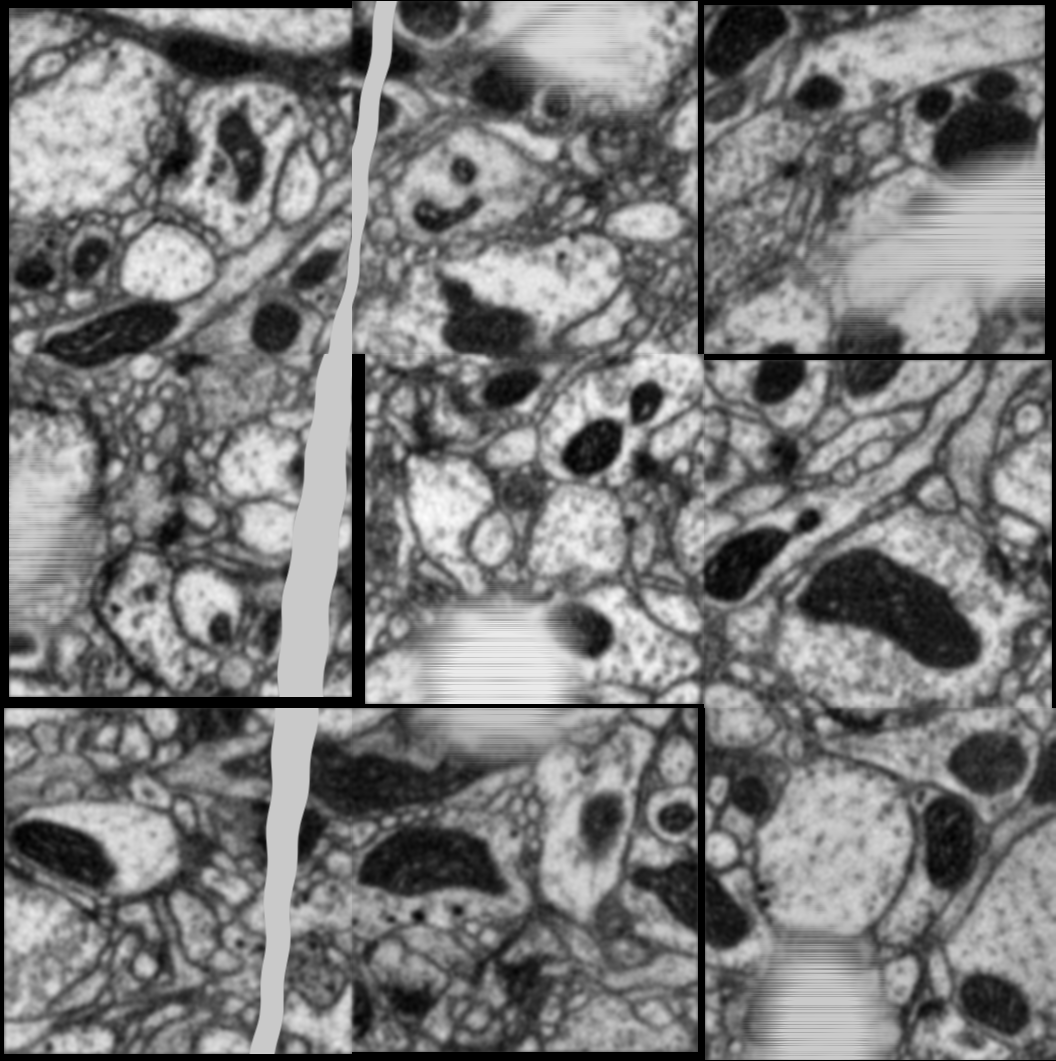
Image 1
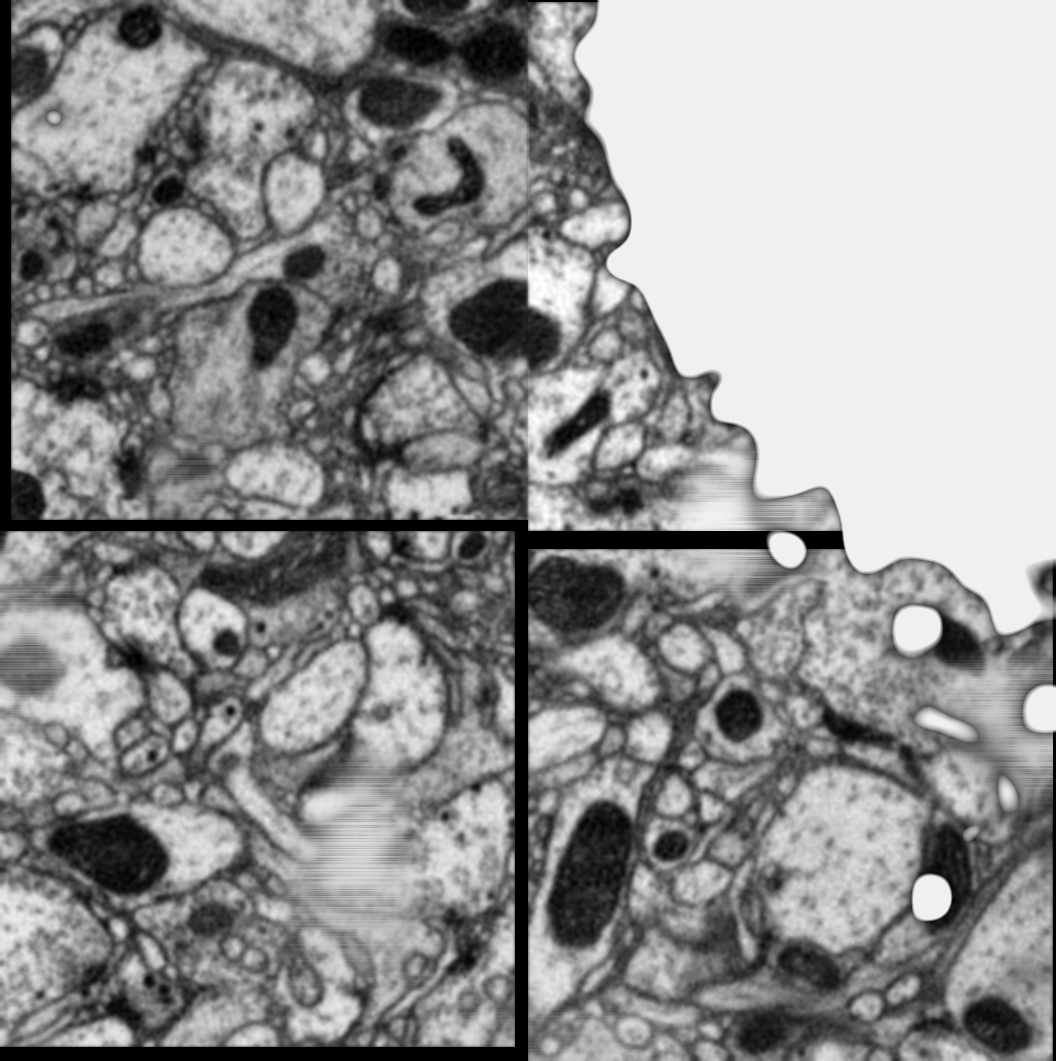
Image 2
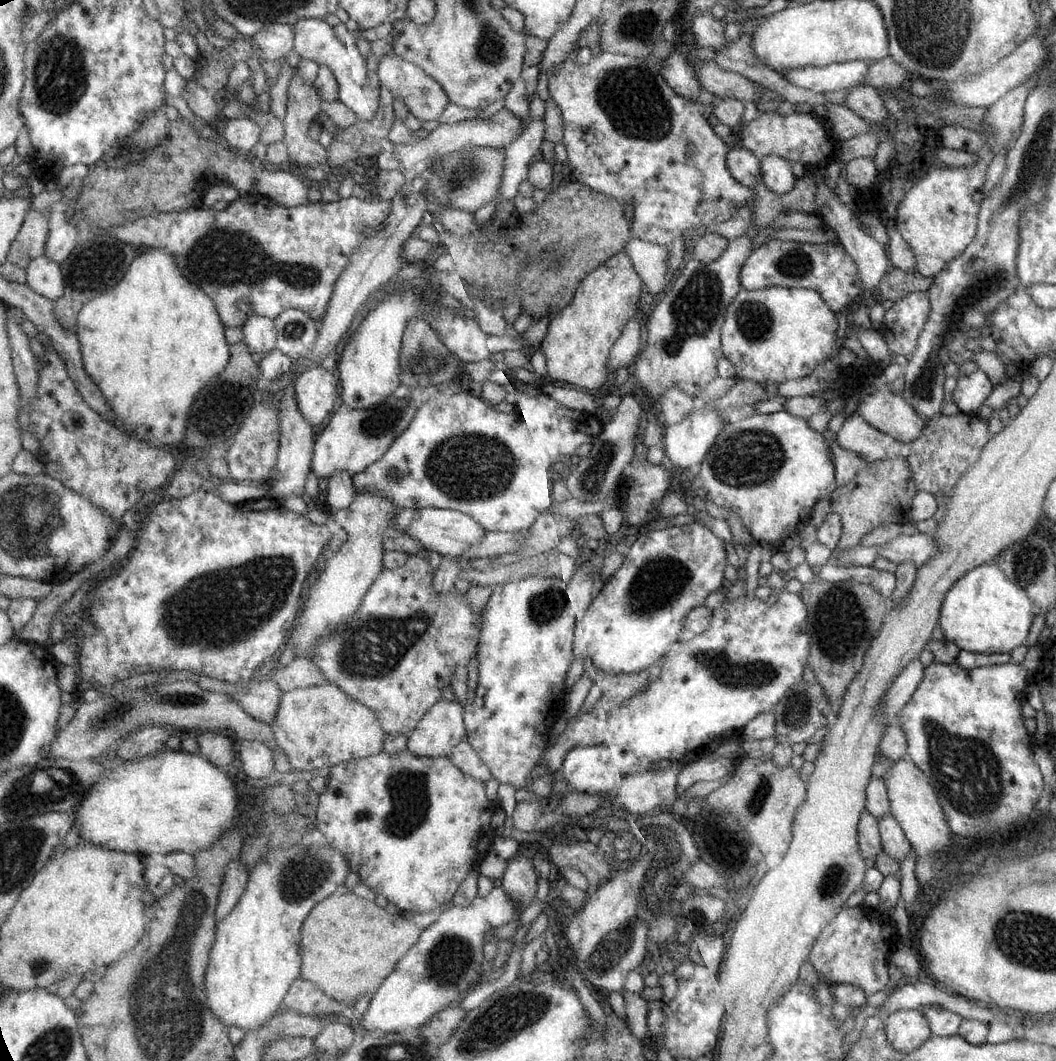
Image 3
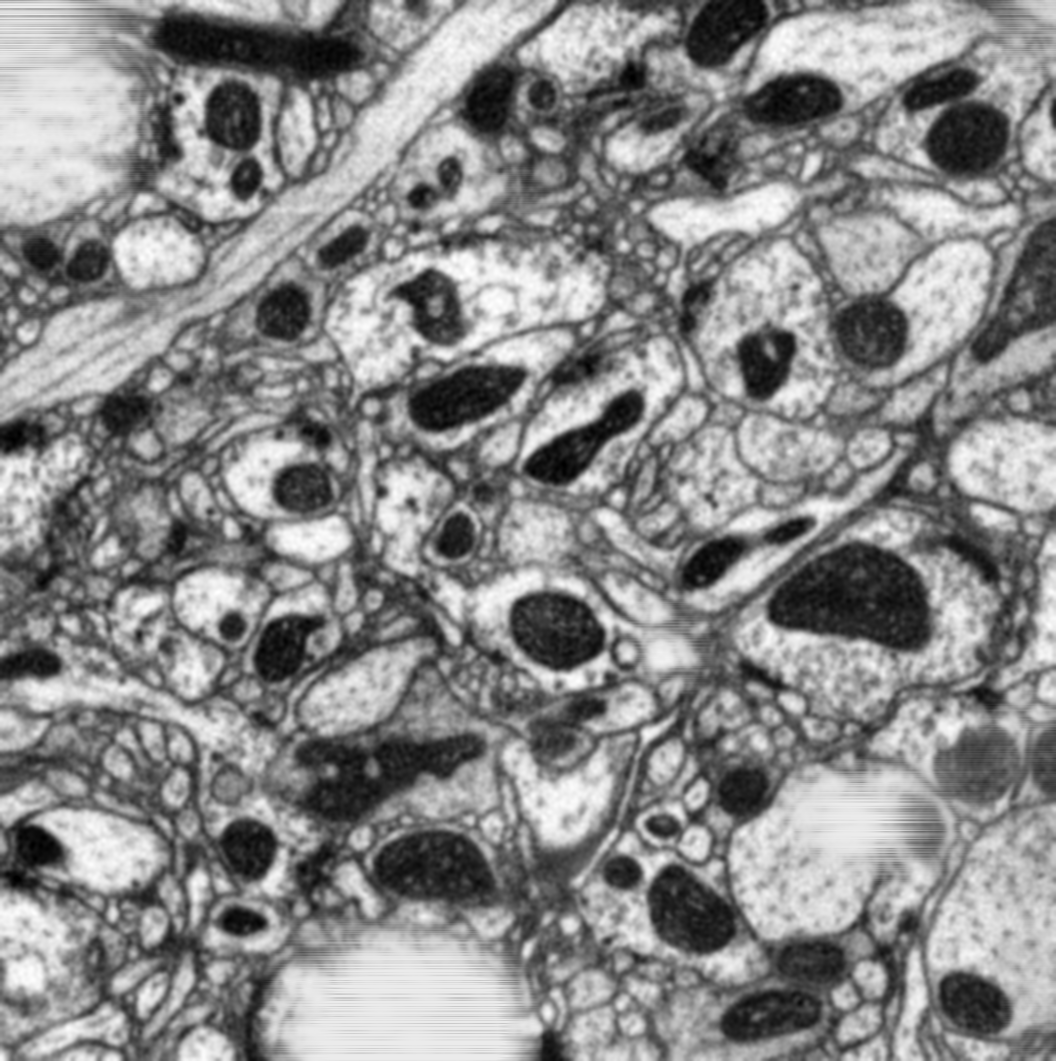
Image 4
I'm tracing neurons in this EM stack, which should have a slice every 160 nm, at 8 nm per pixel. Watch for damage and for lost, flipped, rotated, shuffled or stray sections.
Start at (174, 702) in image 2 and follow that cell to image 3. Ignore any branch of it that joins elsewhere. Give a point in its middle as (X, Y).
(741, 165)

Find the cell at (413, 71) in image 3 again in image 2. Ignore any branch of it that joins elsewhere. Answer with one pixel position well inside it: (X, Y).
(392, 941)

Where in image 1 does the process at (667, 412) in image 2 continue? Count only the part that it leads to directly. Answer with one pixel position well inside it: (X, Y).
(713, 425)

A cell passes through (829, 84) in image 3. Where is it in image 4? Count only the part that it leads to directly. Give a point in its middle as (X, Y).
(35, 795)

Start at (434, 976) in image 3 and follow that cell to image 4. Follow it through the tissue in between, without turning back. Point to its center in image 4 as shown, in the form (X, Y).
(690, 222)

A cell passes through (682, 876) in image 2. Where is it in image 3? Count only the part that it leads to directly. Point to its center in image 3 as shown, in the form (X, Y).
(258, 332)

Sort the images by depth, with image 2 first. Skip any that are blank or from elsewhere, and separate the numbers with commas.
2, 1, 4, 3

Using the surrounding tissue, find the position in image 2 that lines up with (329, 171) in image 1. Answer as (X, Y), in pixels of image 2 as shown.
(329, 151)

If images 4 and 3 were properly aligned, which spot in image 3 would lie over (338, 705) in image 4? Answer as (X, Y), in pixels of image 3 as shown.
(623, 277)

